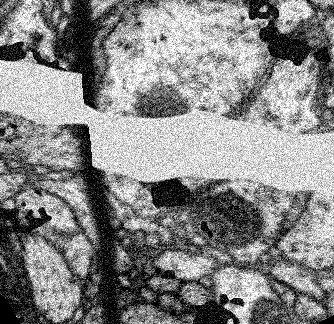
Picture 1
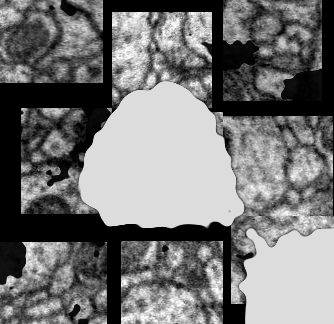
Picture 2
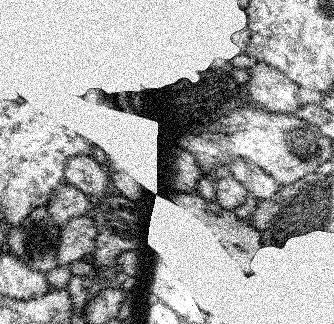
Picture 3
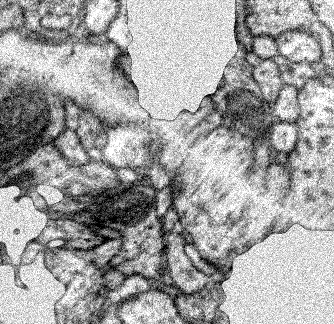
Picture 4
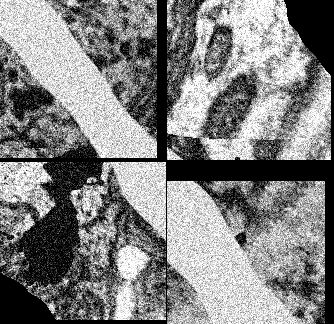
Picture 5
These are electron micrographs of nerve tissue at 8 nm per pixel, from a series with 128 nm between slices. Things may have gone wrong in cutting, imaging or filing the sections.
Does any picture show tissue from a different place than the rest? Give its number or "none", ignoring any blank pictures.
5

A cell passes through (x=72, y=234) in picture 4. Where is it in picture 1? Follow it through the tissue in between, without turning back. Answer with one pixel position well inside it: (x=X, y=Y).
(x=295, y=276)

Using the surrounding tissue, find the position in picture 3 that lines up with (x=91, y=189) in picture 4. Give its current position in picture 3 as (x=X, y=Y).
(x=205, y=128)

